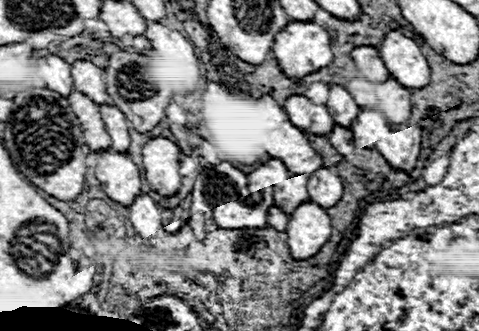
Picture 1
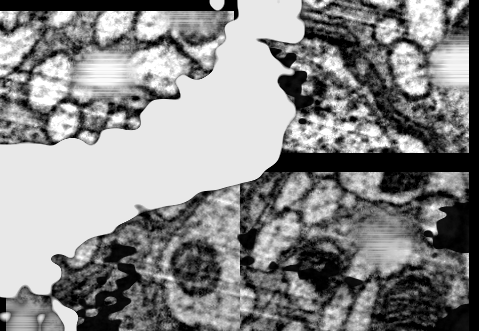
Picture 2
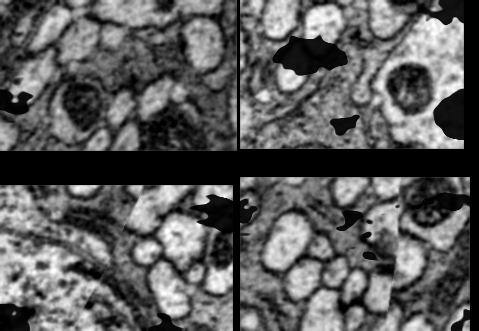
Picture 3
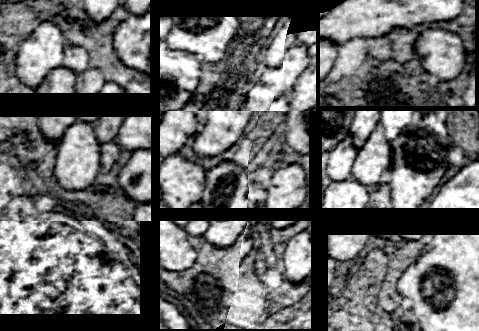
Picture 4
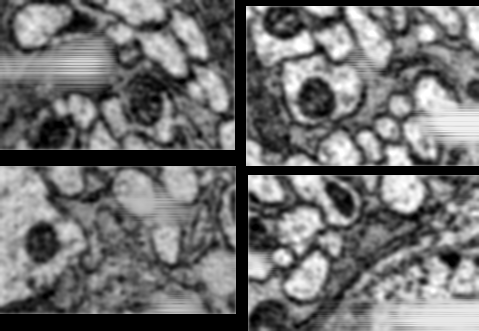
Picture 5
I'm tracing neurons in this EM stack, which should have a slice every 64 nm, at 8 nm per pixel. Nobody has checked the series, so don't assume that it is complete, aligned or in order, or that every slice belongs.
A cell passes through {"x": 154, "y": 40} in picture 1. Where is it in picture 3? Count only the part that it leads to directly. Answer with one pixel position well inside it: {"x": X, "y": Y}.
{"x": 35, "y": 74}

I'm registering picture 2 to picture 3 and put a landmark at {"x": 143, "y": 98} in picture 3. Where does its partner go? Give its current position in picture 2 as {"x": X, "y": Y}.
{"x": 379, "y": 270}

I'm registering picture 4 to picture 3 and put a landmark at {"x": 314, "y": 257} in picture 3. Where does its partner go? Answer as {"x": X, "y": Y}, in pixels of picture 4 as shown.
{"x": 70, "y": 61}

